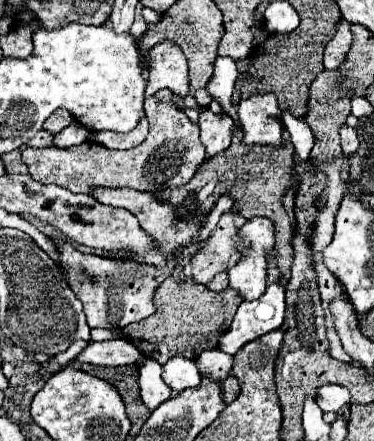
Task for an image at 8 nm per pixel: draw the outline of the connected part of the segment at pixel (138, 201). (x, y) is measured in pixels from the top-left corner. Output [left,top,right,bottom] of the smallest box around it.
[91,188,205,258]

